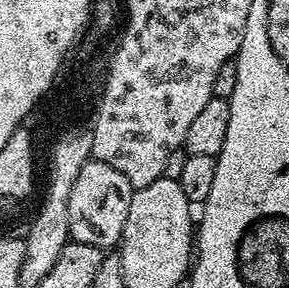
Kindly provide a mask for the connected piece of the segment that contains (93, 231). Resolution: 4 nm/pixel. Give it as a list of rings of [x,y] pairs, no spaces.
[[[89,160],[82,168],[73,192],[69,198],[69,232],[71,241],[90,244],[101,248],[115,247],[126,228],[126,216],[130,216],[130,200],[132,199],[132,185],[118,168],[110,168],[110,164]]]

